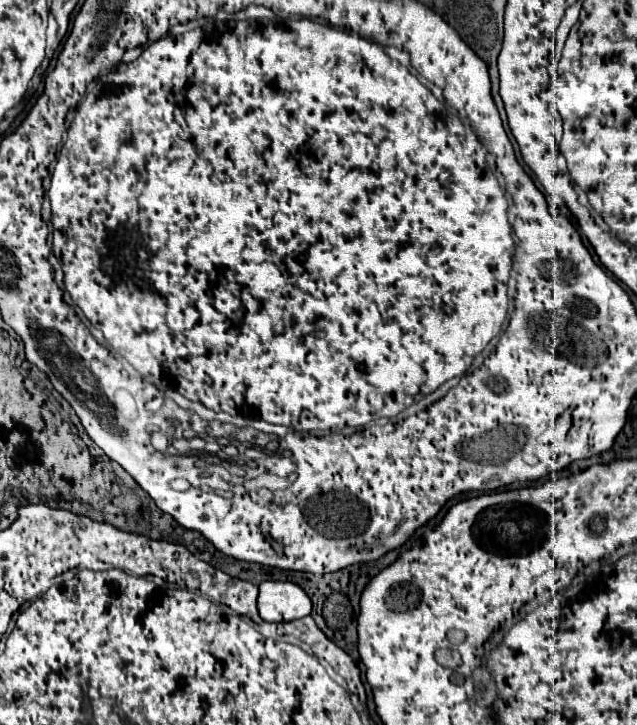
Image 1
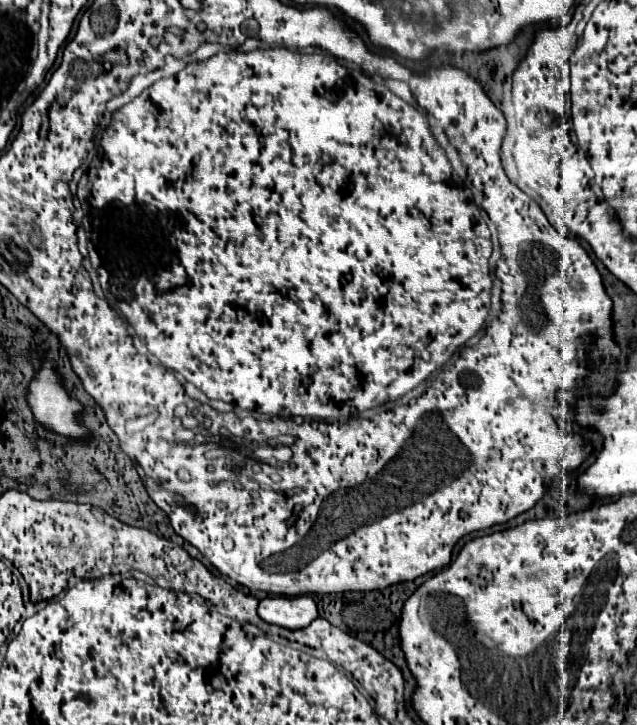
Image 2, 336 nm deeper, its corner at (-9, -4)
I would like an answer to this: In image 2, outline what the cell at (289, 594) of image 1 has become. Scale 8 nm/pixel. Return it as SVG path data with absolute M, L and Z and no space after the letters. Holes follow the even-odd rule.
M309 595L297 597L265 597L259 601L259 617L265 623L279 627L307 627L313 619L319 617L317 605Z

